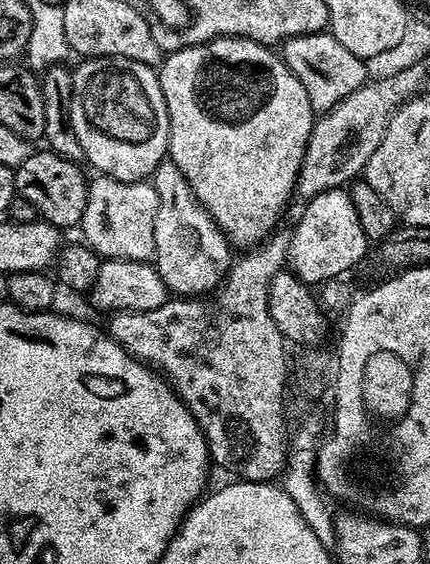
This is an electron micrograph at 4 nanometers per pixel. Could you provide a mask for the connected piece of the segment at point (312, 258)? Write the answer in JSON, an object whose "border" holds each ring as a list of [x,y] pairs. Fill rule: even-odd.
{"border":[[[345,189],[320,192],[305,203],[298,223],[290,230],[290,247],[286,253],[288,269],[301,282],[307,284],[325,284],[331,280],[341,279],[366,254],[368,239],[364,236],[364,228],[360,228],[360,220],[356,217],[356,208],[352,208],[352,200]]]}

